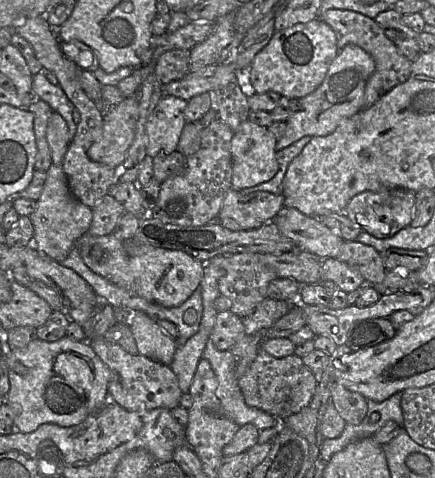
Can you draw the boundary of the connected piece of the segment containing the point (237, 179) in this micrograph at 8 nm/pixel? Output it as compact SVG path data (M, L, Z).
M249 119L242 122L231 139L232 185L240 191L271 180L278 171L277 140L268 127L259 126Z

